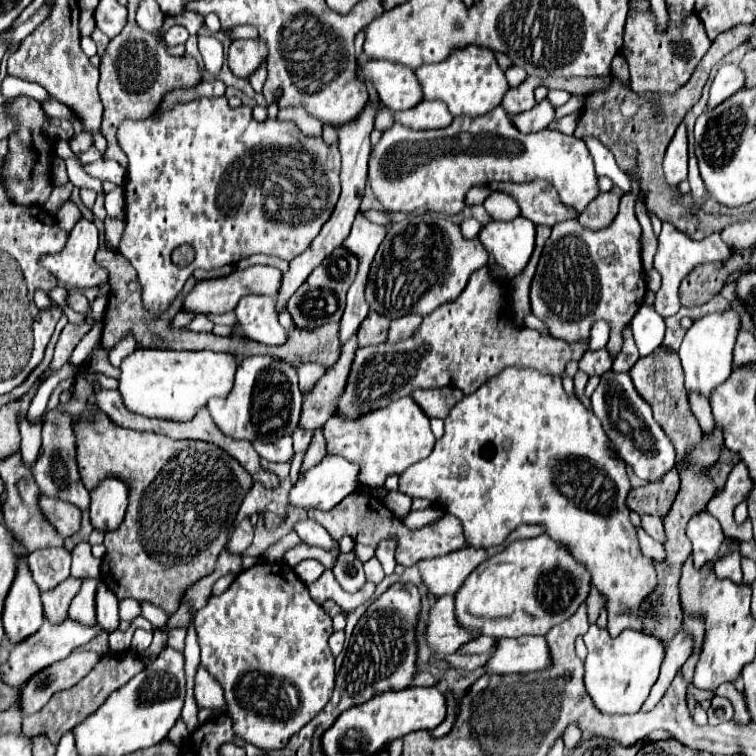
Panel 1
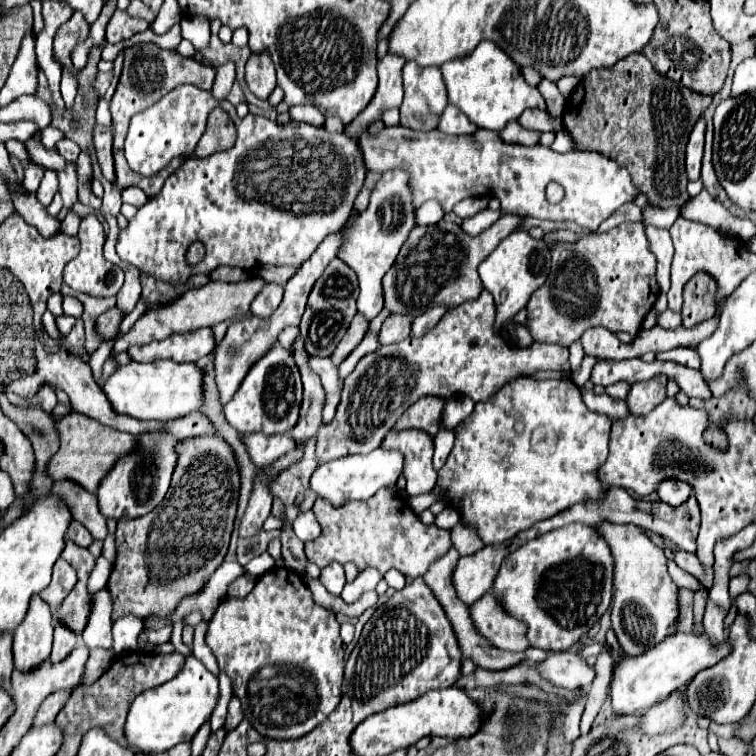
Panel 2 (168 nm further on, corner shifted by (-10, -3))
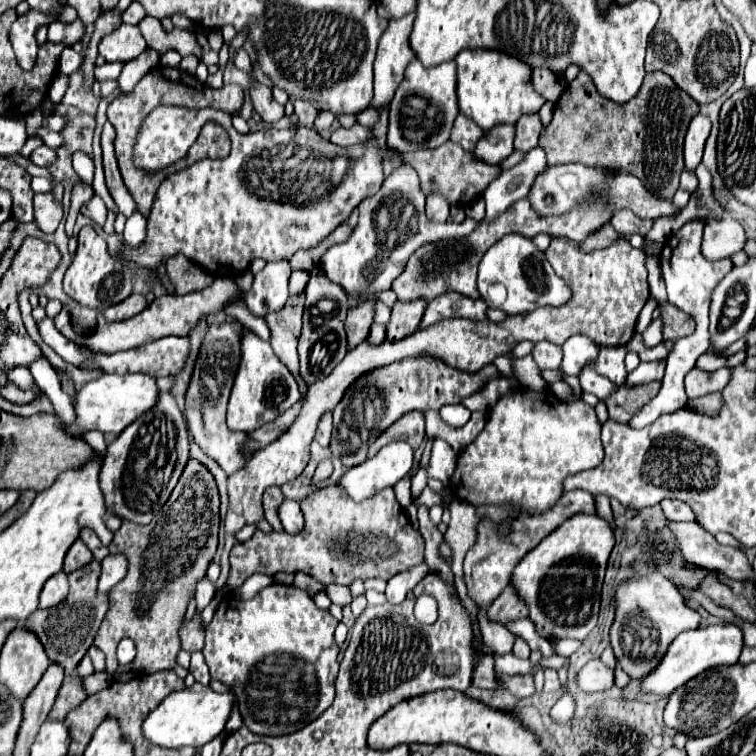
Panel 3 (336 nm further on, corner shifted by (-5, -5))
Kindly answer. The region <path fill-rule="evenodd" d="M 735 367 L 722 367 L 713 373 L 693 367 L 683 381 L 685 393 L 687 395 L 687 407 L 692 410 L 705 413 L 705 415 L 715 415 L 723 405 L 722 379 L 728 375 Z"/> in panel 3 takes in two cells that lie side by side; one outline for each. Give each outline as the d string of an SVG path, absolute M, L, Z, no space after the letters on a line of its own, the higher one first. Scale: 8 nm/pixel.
M693 367L683 381L685 393L688 400L700 396L706 396L707 393L717 392L722 389L722 379L728 375L735 367L722 367L713 373L707 373L705 370Z
M720 391L707 393L706 396L700 396L687 401L688 408L711 416L717 414L722 405L723 392Z

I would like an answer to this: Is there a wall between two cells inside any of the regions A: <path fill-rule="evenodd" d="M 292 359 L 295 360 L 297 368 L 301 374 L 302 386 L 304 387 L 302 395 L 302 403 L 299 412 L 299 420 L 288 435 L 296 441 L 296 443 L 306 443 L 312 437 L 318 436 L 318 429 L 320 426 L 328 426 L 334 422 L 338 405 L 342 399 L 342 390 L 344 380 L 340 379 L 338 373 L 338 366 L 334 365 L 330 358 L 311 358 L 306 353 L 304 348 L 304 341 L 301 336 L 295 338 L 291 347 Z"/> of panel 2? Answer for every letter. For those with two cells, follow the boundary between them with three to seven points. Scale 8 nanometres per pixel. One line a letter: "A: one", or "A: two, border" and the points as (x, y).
A: two, border (309, 356), (307, 358), (309, 367), (319, 377), (323, 389), (322, 425)

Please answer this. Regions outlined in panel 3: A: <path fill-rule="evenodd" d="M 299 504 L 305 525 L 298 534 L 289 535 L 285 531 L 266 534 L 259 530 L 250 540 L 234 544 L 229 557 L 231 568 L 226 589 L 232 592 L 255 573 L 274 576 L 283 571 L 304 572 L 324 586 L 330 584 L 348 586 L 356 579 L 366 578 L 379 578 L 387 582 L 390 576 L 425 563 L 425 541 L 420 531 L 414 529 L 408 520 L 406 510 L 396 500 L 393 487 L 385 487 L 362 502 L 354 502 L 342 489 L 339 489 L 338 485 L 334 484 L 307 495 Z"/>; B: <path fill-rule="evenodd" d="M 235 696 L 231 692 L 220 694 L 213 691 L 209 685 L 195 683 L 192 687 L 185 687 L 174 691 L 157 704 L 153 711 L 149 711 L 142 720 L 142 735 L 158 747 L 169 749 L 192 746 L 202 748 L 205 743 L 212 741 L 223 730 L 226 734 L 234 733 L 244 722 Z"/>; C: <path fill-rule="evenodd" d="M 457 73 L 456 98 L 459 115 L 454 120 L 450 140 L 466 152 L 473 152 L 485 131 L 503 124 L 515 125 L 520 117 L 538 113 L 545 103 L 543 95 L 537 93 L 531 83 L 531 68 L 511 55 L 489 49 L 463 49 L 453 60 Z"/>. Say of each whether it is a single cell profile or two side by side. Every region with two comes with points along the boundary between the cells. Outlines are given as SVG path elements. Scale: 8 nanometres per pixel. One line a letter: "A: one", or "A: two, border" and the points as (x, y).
A: one
B: two, border (235, 702), (229, 711), (230, 713), (223, 726), (224, 729)
C: two, border (459, 114), (463, 114), (473, 120), (484, 131)

